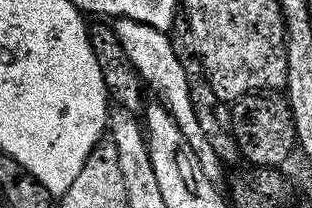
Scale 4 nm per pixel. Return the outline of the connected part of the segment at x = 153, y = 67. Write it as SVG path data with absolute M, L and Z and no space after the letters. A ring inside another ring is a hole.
M127 17L119 18L115 22L114 30L117 38L120 39L120 45L123 47L125 55L132 61L143 82L161 96L159 98L166 105L172 119L176 119L176 127L180 127L184 139L188 139L188 143L200 163L200 171L204 171L204 175L208 175L210 181L221 182L224 163L213 151L212 144L205 139L203 129L199 126L199 120L196 119L196 111L192 107L191 91L188 87L187 72L184 71L183 64L180 63L175 49L171 45L169 34L165 30L150 27L144 23L136 23L135 20Z

